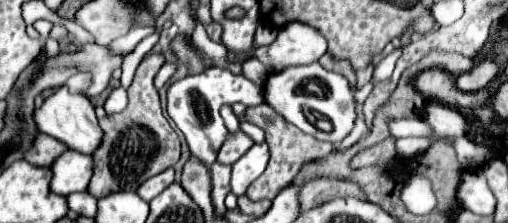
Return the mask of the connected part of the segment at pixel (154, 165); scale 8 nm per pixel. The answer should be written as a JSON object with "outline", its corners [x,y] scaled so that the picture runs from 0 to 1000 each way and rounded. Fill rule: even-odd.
{"outline":[[[291,238],[252,390],[252,480],[240,507],[209,516],[197,534],[197,578],[205,596],[197,659],[181,686],[185,785],[173,821],[173,865],[189,892],[220,857],[268,857],[287,803],[343,749],[354,713],[354,623],[335,570],[315,489],[315,435],[303,390],[303,345],[327,283],[319,238]]]}

